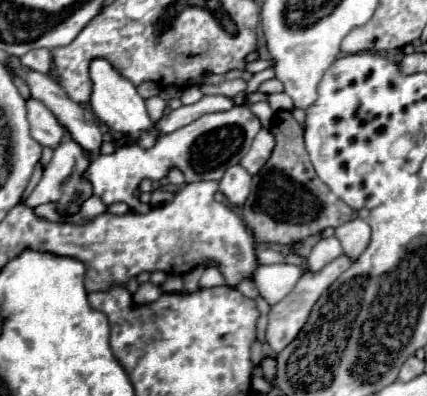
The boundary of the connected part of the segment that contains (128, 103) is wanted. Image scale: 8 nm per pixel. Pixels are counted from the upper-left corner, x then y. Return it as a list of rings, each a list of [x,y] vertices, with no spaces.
[[[94,59],[90,65],[90,77],[94,81],[94,91],[92,91],[92,111],[96,113],[96,117],[106,123],[112,131],[122,133],[126,137],[132,137],[136,141],[136,145],[140,145],[142,149],[150,149],[158,139],[160,139],[160,131],[156,127],[156,121],[152,121],[146,113],[146,105],[144,99],[138,95],[136,87],[124,79],[106,59]]]

